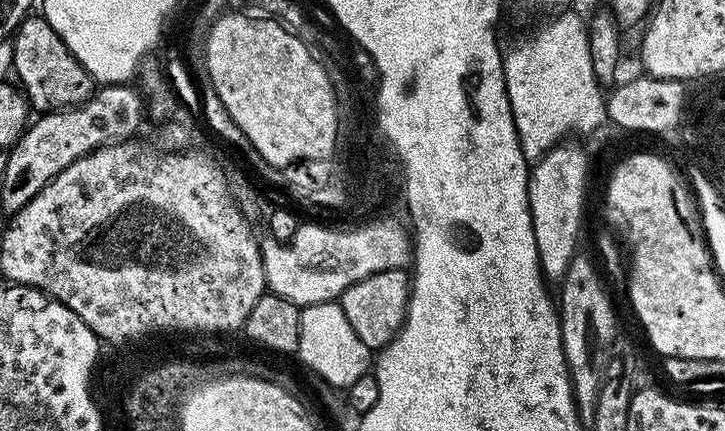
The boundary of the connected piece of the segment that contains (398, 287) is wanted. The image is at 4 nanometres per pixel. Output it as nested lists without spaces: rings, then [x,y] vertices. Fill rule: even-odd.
[[[391,268],[378,274],[370,274],[370,278],[362,278],[362,282],[354,282],[354,286],[350,286],[340,295],[338,303],[358,338],[369,350],[379,350],[388,344],[404,325],[409,295],[409,273],[404,268]]]

